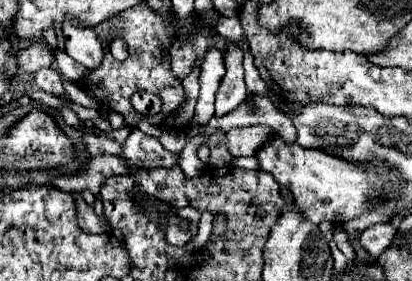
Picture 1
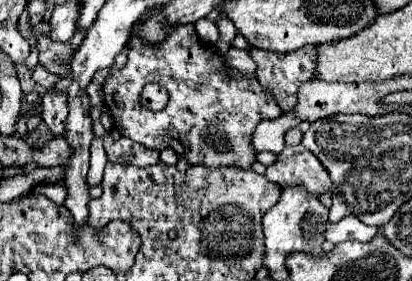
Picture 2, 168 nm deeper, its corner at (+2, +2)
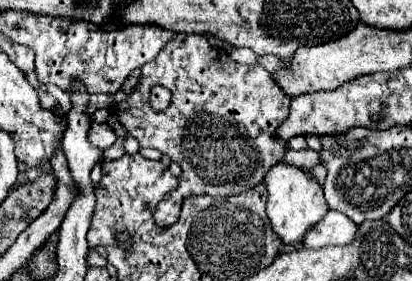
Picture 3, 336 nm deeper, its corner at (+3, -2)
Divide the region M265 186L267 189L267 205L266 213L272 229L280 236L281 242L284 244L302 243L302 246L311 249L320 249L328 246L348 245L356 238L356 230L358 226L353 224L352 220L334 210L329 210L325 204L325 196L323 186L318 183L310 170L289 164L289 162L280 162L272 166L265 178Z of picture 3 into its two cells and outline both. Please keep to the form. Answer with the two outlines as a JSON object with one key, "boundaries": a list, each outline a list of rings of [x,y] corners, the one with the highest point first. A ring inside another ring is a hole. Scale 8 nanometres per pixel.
{"boundaries":[[[[280,162],[272,166],[265,178],[267,189],[266,213],[272,229],[280,236],[284,244],[302,242],[304,234],[316,225],[320,218],[328,213],[328,205],[325,204],[323,186],[318,183],[310,170]]],[[[328,210],[328,213],[304,234],[301,243],[311,249],[348,245],[356,238],[356,230],[358,226],[344,216],[344,213]]]]}

